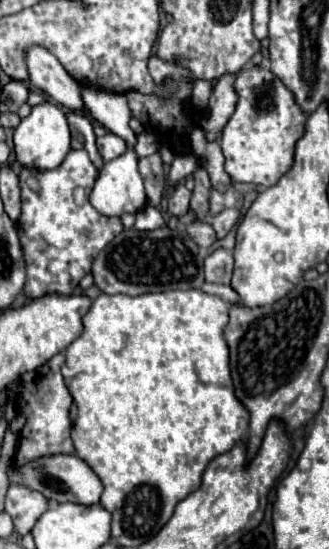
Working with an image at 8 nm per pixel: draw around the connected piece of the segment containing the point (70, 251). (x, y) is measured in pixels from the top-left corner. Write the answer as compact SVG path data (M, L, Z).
M70 151L56 169L30 169L22 167L20 169L20 189L22 189L22 213L18 217L18 237L26 261L26 285L24 285L24 295L28 299L38 299L44 295L70 295L80 279L90 273L92 261L96 255L118 235L124 231L124 225L120 217L106 217L98 213L90 205L90 191L98 179L98 169L92 165L88 159L88 153L82 151Z

